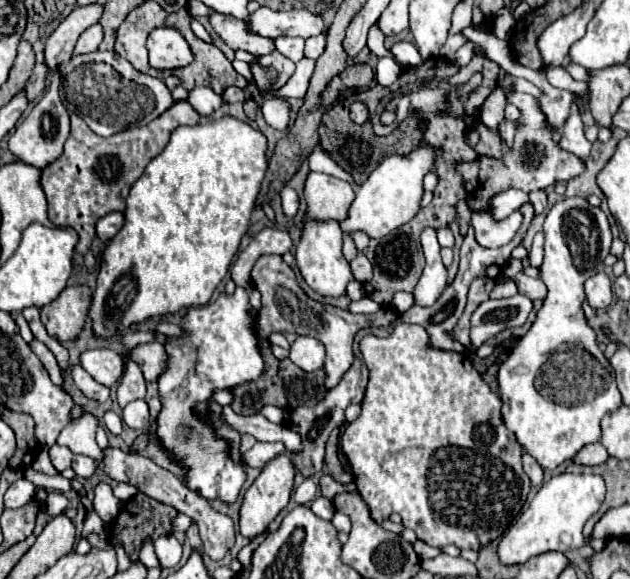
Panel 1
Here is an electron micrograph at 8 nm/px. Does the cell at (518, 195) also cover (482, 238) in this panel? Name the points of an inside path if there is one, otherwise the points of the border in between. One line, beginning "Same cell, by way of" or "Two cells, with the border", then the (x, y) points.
Two cells, with the border (485, 212), (488, 215), (490, 215), (490, 217), (493, 217), (494, 221), (503, 221), (506, 220), (511, 214), (513, 214), (515, 210), (521, 209)

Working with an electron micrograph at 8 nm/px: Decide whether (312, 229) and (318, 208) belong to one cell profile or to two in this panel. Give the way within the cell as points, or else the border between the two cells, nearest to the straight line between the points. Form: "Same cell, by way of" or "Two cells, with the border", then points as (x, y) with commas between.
Two cells, with the border (302, 221), (310, 219), (335, 219), (340, 221)

